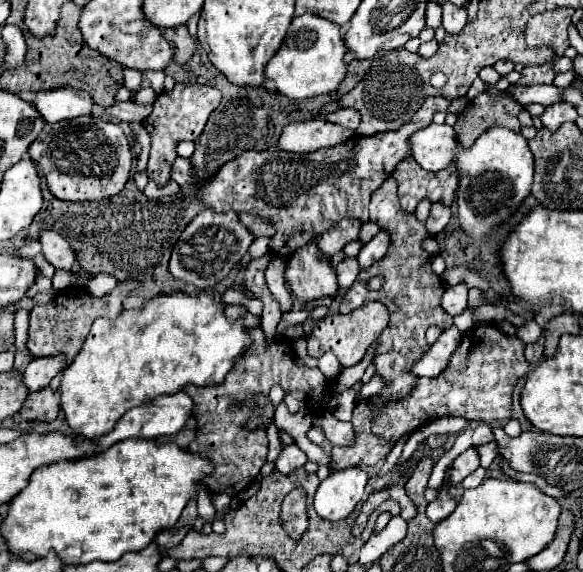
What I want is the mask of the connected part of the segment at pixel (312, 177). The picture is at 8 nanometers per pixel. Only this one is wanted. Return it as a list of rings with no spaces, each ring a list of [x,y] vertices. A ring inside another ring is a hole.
[[[430,97],[422,105],[422,109],[418,109],[418,119],[412,119],[410,123],[402,125],[398,131],[388,131],[388,133],[372,135],[372,137],[354,135],[338,147],[328,147],[322,151],[314,151],[310,155],[290,155],[290,153],[278,151],[278,149],[246,151],[246,153],[238,155],[238,159],[234,159],[234,163],[226,163],[226,167],[222,167],[222,171],[218,171],[218,175],[214,179],[210,179],[210,183],[206,183],[206,195],[198,195],[198,199],[200,201],[206,199],[206,207],[214,209],[214,211],[232,209],[232,211],[250,211],[252,215],[268,217],[276,227],[276,235],[272,237],[272,255],[290,257],[298,247],[304,247],[314,237],[328,231],[334,223],[338,223],[338,219],[358,217],[358,219],[366,221],[370,195],[392,175],[392,171],[396,169],[396,165],[402,159],[412,155],[410,143],[408,143],[410,135],[418,129],[428,127],[432,123],[434,113],[438,113],[438,111],[448,113],[448,107],[450,107],[448,99]]]

